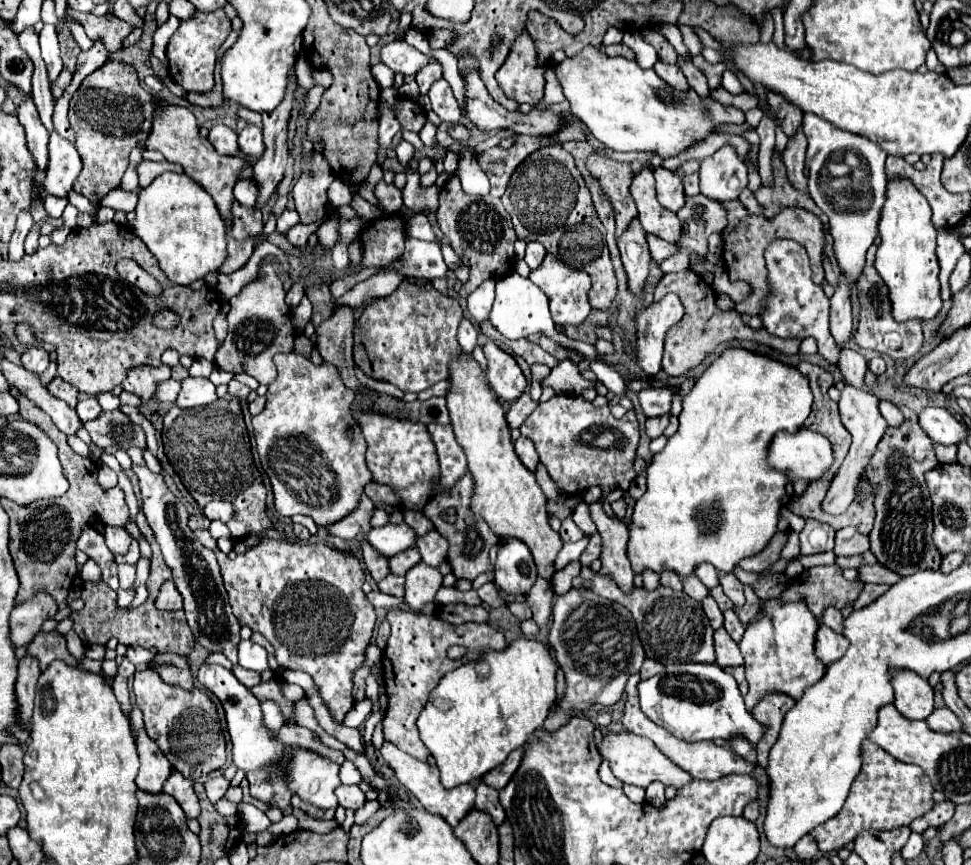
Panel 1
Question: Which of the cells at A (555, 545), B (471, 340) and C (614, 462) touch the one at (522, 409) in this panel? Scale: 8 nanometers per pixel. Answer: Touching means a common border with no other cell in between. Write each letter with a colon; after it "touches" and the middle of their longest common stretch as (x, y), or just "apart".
A: touches (506, 421)
B: apart
C: touches (529, 415)

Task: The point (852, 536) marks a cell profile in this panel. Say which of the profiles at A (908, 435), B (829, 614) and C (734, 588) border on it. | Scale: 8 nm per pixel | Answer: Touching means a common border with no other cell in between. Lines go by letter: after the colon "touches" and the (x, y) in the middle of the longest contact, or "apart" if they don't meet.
A: touches (869, 542)
B: apart
C: apart

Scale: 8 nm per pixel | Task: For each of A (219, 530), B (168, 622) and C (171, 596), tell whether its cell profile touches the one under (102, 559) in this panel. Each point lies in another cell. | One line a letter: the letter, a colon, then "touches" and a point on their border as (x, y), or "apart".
A: apart
B: touches (108, 585)
C: apart

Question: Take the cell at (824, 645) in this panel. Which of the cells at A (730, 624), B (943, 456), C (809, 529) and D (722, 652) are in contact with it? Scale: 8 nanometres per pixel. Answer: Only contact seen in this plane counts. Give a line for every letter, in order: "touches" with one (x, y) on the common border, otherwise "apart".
A: apart
B: apart
C: apart
D: apart

